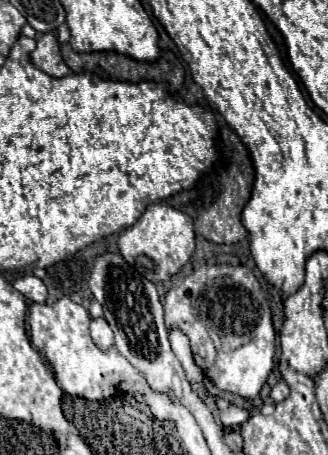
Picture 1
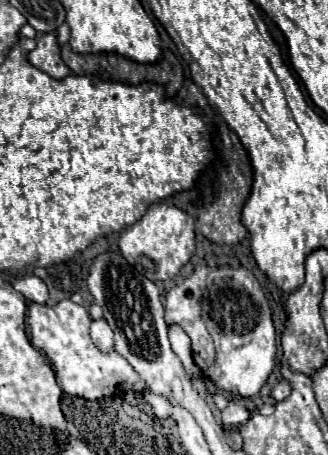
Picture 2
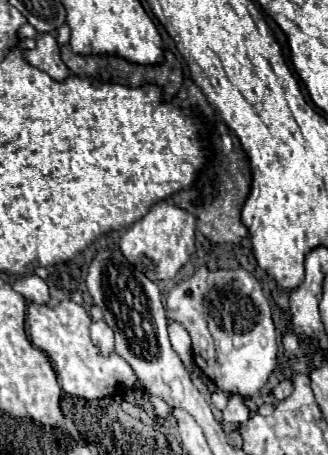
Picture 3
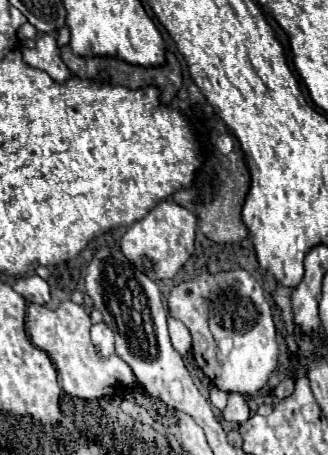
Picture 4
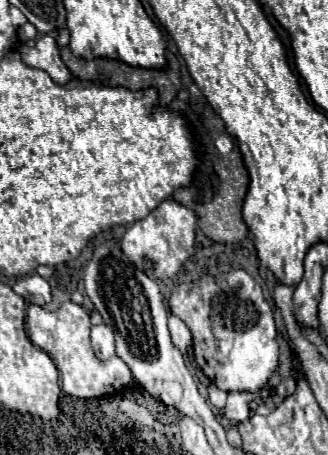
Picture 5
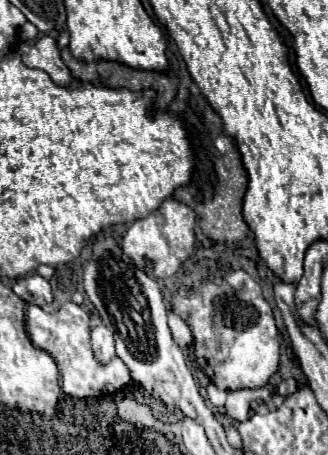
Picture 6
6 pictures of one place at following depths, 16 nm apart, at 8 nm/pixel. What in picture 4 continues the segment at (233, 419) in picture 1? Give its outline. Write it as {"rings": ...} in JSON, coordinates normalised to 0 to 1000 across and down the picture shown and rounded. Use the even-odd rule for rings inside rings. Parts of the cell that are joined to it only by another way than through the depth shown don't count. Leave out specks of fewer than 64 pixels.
{"rings":[[[701,862],[695,866],[695,888],[677,901],[683,923],[707,927],[707,932],[738,932],[744,923],[756,923],[762,897],[756,897],[756,879],[768,879],[768,866],[732,866],[732,862]]]}

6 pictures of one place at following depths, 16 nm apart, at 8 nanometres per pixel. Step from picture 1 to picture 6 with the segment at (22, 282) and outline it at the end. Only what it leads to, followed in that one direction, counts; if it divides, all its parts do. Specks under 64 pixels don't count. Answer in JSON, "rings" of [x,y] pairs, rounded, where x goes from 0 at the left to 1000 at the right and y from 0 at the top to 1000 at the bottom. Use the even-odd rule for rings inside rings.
{"rings":[[[91,602],[73,611],[55,611],[49,624],[37,629],[43,646],[61,651],[79,668],[110,668],[134,673],[159,664],[159,633],[152,620],[134,615],[122,602]]]}

